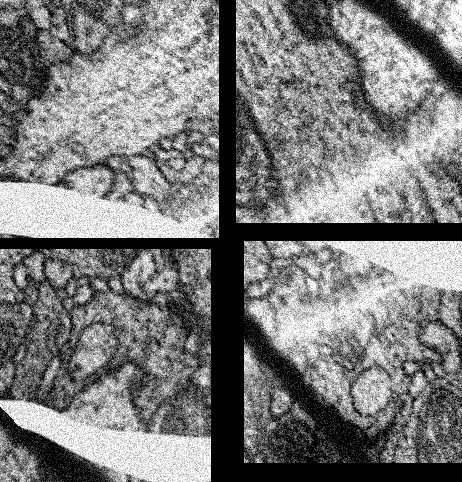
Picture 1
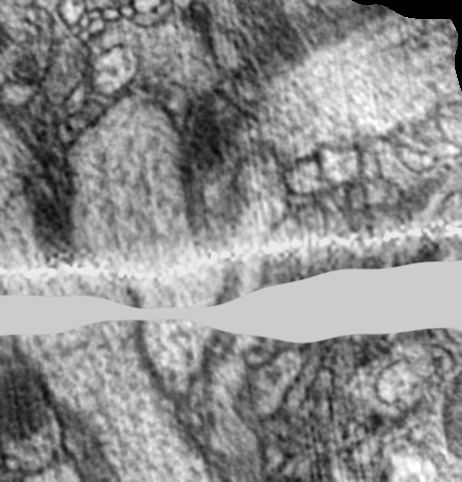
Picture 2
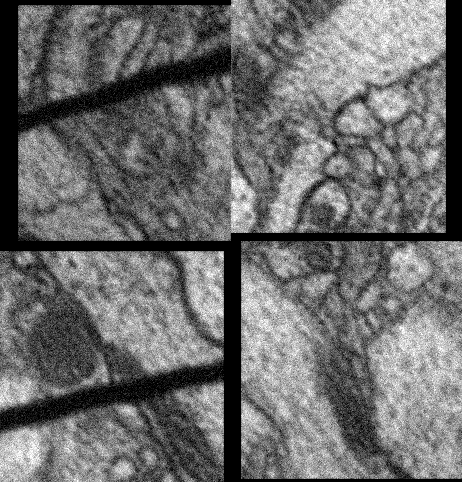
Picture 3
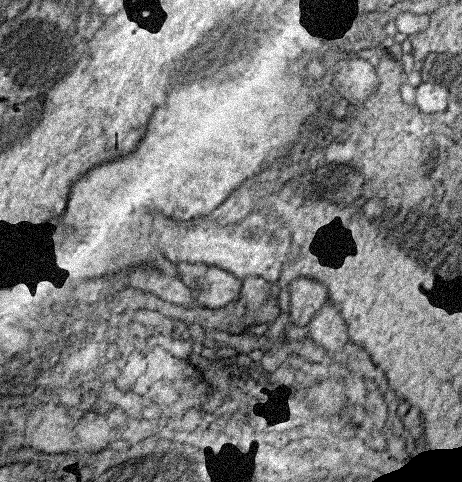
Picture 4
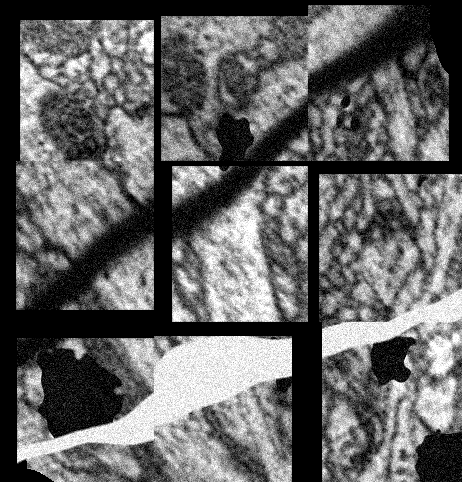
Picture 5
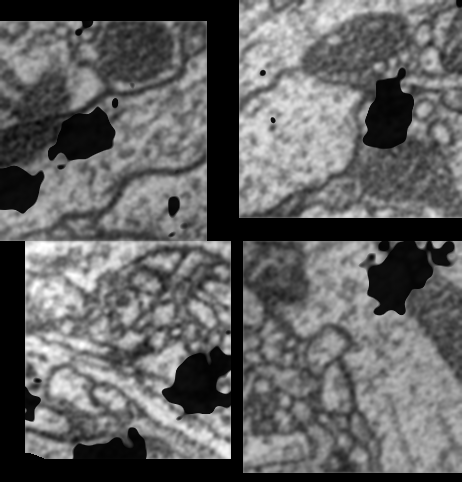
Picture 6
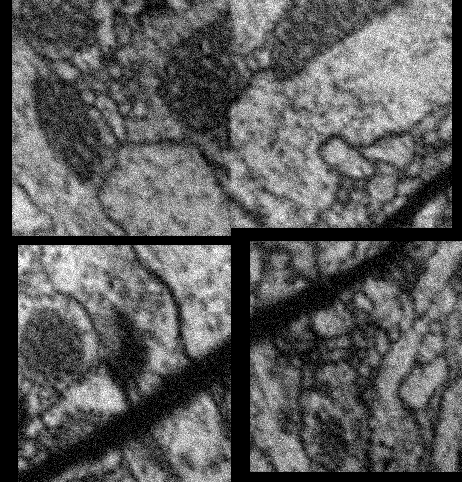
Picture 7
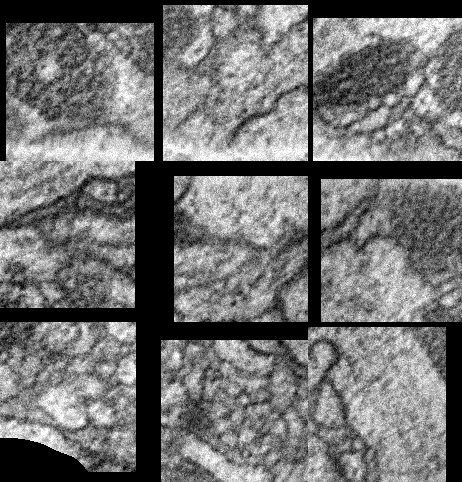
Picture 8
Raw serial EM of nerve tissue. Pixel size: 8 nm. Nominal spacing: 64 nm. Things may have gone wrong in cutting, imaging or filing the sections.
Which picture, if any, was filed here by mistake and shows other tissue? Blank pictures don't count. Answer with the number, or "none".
none

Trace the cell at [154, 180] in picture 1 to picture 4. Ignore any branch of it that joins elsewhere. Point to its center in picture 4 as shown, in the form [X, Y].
[328, 399]

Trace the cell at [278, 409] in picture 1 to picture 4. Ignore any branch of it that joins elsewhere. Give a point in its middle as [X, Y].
[91, 292]

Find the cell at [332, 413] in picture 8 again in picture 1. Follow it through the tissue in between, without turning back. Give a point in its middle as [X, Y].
[90, 185]

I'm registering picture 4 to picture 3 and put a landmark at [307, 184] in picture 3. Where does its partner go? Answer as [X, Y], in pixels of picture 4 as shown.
[228, 262]

